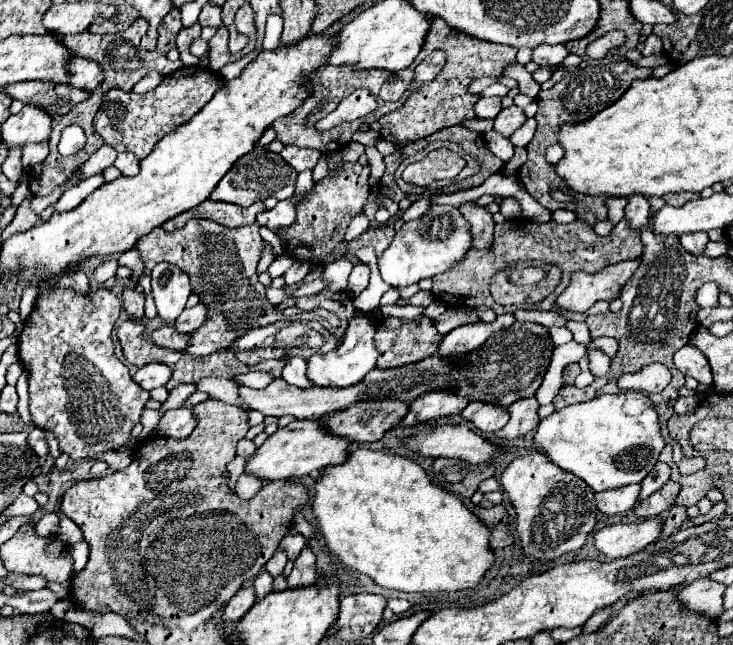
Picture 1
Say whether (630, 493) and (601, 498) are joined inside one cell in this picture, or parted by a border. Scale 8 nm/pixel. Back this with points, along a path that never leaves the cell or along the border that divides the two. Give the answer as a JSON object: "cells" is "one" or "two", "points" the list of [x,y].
{"cells":"one","points":[[616,498]]}

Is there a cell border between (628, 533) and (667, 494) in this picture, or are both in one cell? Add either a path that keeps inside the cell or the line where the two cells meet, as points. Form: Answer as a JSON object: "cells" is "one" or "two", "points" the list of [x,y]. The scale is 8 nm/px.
{"cells":"two","points":[[638,520],[664,516]]}

